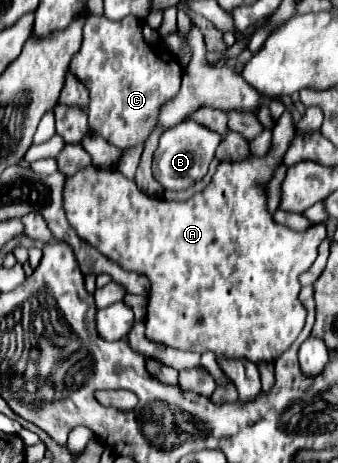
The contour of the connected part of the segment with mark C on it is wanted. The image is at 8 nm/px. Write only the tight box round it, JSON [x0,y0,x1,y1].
[70,16,182,148]

